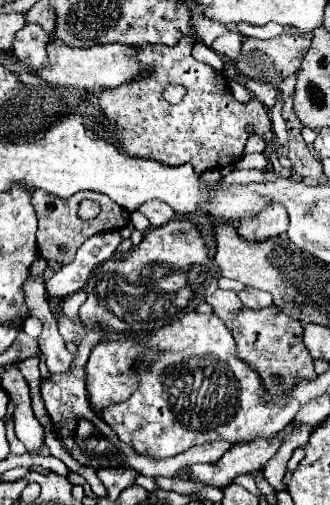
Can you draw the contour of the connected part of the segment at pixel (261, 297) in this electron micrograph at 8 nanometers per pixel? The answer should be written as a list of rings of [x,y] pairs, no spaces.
[[[244,288],[242,292],[238,292],[238,298],[248,308],[266,308],[272,304],[272,296],[268,296],[268,292],[260,292],[254,288]]]

